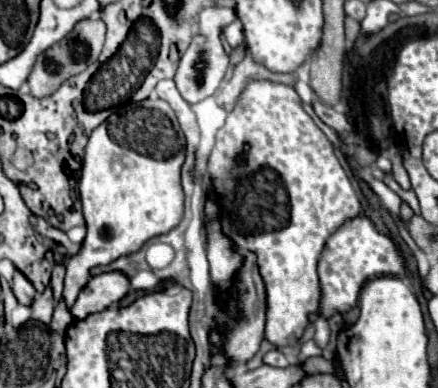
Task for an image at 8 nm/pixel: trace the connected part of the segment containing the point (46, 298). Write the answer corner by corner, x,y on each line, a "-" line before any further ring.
47,287
41,295
35,297
33,305
31,305
31,311
33,311
33,319
41,321
41,323
49,323
51,321
51,315
53,315
53,293
51,293
51,287

